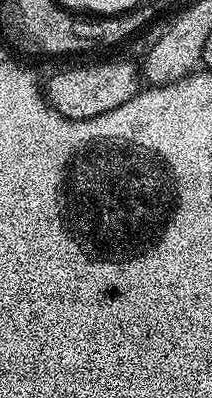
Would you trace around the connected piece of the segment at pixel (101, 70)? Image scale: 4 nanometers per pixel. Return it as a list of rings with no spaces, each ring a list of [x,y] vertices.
[[[111,59],[108,63],[87,63],[84,67],[67,67],[48,83],[45,94],[51,108],[70,119],[92,119],[117,105],[125,105],[141,89],[141,71],[127,59]]]

